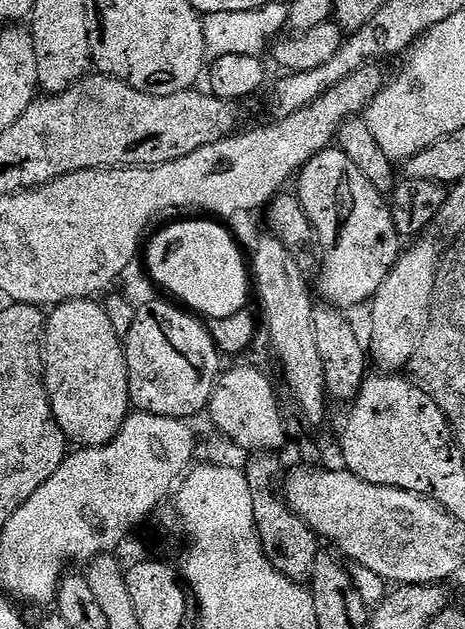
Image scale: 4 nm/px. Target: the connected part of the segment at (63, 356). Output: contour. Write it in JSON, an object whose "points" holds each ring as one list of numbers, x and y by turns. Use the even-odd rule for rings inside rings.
{"points":[[97,300,69,301,49,310,44,376,54,417,67,438,79,441,79,446,107,445,132,412,124,341]]}

